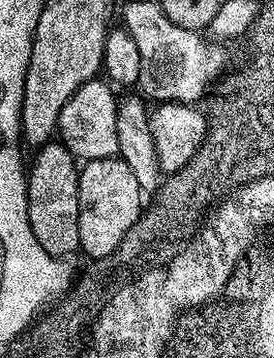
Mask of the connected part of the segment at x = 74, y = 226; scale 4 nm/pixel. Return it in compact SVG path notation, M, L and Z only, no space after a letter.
M50 141L36 148L37 156L27 167L27 217L31 221L31 233L35 233L35 241L47 249L47 253L58 257L69 257L69 254L80 248L79 241L79 170L78 160L60 141Z

